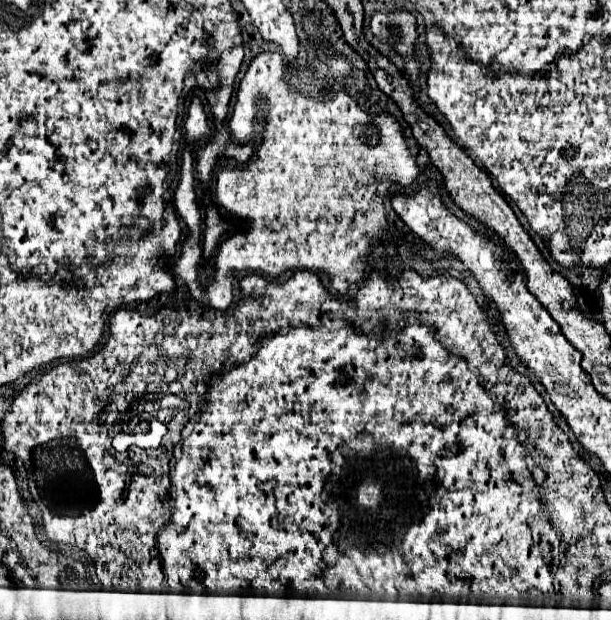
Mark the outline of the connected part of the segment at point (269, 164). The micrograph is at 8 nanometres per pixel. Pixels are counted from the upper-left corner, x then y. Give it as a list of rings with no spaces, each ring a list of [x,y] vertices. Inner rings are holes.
[[[260,53],[252,63],[250,63],[248,70],[246,71],[243,79],[239,85],[238,91],[238,101],[236,101],[236,107],[234,107],[234,113],[238,117],[238,121],[254,121],[250,125],[255,125],[258,121],[263,121],[264,133],[262,133],[262,141],[260,141],[260,149],[257,153],[257,157],[252,159],[252,163],[244,165],[244,167],[228,167],[224,168],[224,171],[219,171],[216,174],[216,185],[215,185],[215,198],[218,205],[222,205],[226,209],[226,213],[230,215],[230,219],[234,217],[242,217],[242,223],[244,223],[244,229],[238,231],[236,235],[228,237],[222,247],[220,247],[220,253],[216,257],[216,271],[214,271],[214,283],[208,285],[204,291],[202,287],[198,287],[197,278],[199,277],[198,263],[200,263],[200,257],[202,257],[202,249],[200,249],[200,231],[196,231],[198,235],[192,239],[186,239],[184,247],[182,247],[182,255],[174,261],[174,273],[178,277],[184,279],[184,283],[188,290],[190,291],[191,296],[200,303],[205,303],[210,309],[226,309],[230,303],[232,303],[232,283],[234,283],[234,273],[266,273],[266,275],[280,275],[280,273],[285,273],[290,270],[297,269],[314,269],[314,271],[322,271],[326,273],[330,279],[332,279],[332,287],[338,291],[338,293],[346,293],[348,291],[348,283],[356,283],[364,277],[364,267],[368,263],[368,257],[364,253],[368,253],[370,249],[370,241],[376,239],[380,235],[380,229],[386,227],[386,213],[384,213],[384,197],[386,193],[390,191],[392,183],[398,183],[398,185],[410,185],[416,177],[418,177],[418,165],[414,161],[414,157],[410,155],[408,147],[406,147],[406,141],[402,137],[402,131],[396,123],[394,117],[382,113],[380,117],[372,117],[368,113],[364,113],[356,101],[350,101],[350,95],[346,95],[346,91],[338,89],[336,91],[330,91],[330,95],[316,95],[316,97],[302,97],[298,95],[296,91],[290,91],[290,87],[284,83],[284,73],[286,73],[286,61],[282,55],[278,53]],[[374,127],[378,133],[380,133],[380,145],[376,147],[370,147],[366,143],[366,131]]]

